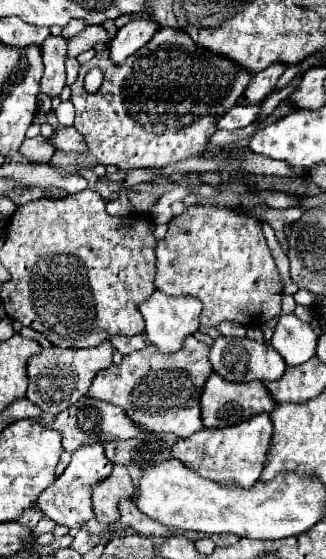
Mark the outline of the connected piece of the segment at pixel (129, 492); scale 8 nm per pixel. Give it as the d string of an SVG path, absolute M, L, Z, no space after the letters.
M114 464L110 478L98 482L92 490L96 520L102 524L116 522L120 518L118 502L124 498L134 498L134 494L136 494L136 486L128 470L122 464Z

